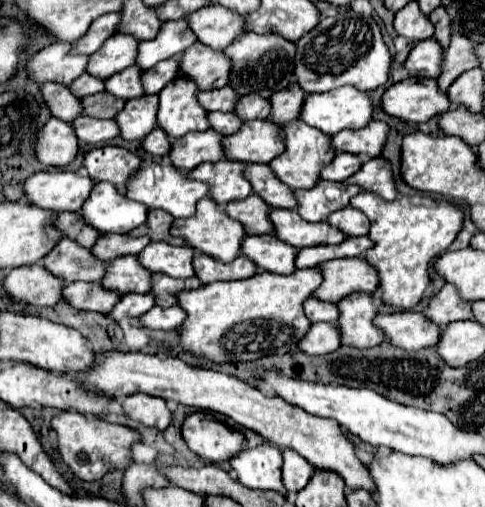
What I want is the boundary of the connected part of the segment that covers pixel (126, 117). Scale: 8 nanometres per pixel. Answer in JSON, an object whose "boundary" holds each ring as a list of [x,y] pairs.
{"boundary":[[[145,94],[133,98],[125,104],[125,110],[117,114],[117,124],[121,126],[121,136],[125,140],[143,140],[157,126],[157,106],[159,98]]]}

